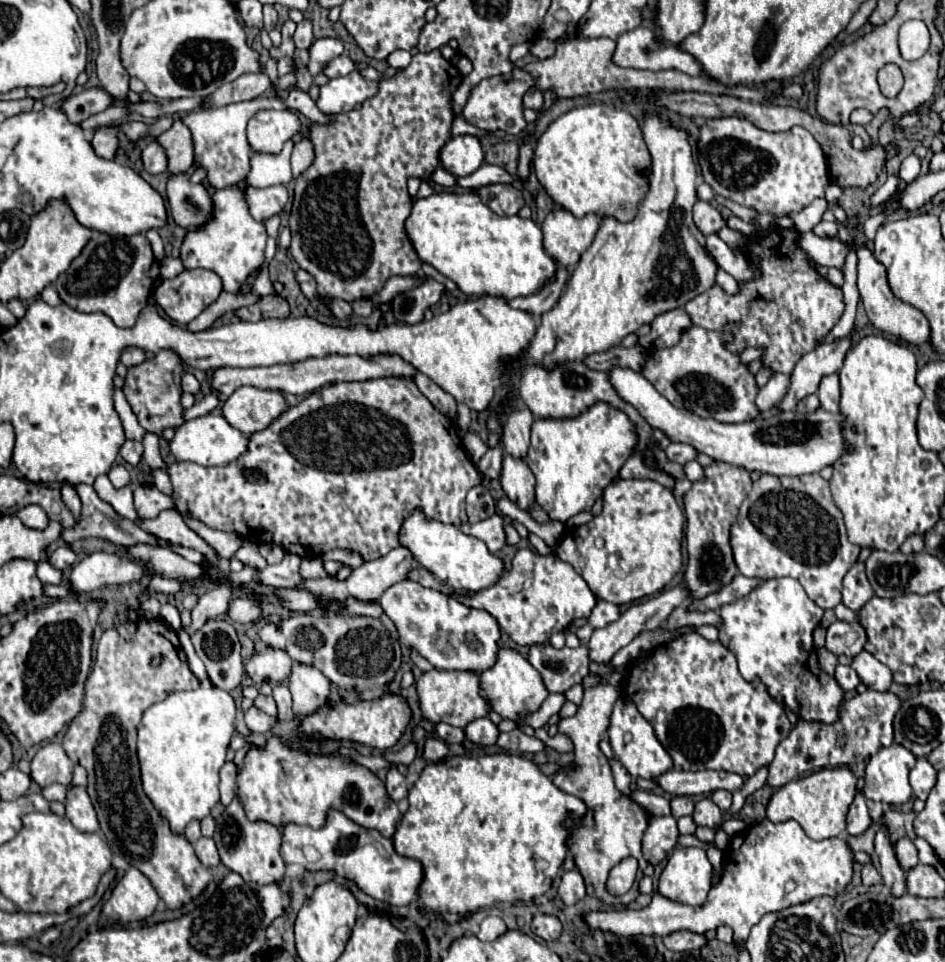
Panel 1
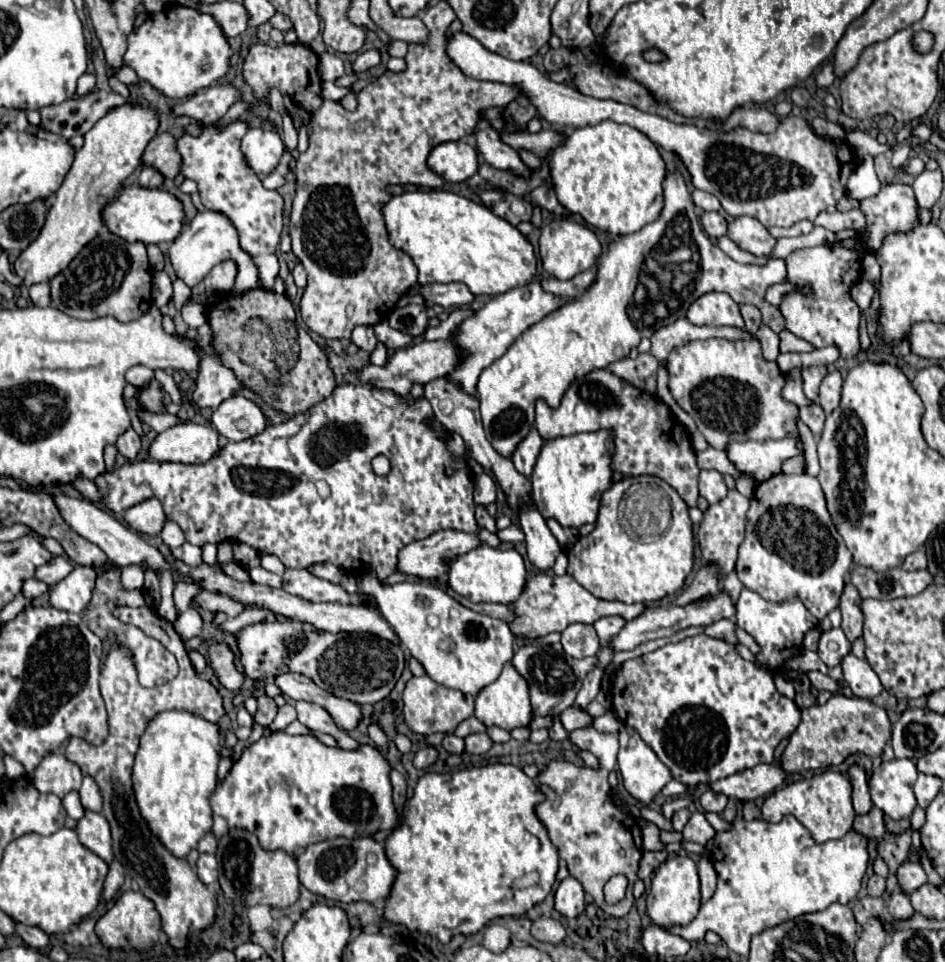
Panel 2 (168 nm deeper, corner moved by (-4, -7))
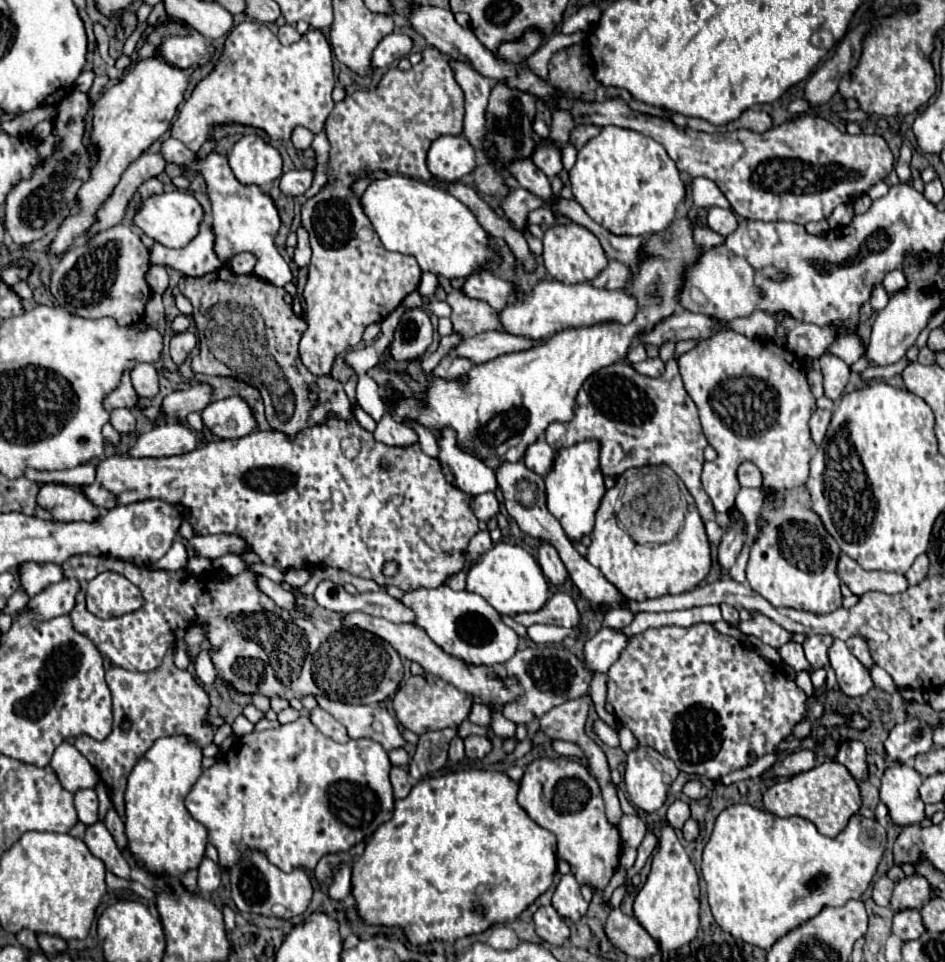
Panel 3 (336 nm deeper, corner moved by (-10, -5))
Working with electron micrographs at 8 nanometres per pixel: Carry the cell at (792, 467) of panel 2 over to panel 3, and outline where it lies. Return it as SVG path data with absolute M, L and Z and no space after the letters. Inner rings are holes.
M719 332L713 338L701 340L697 348L685 352L679 358L679 370L687 394L693 398L695 406L699 408L703 434L719 454L717 460L705 462L701 476L703 488L709 494L717 512L733 510L735 496L739 492L735 470L743 460L751 460L761 470L767 492L785 490L807 482L809 460L817 452L817 446L811 440L807 424L817 406L803 372L803 364L795 358L793 352L789 352L787 348L777 348L769 340L759 340L759 338L749 340L735 332Z

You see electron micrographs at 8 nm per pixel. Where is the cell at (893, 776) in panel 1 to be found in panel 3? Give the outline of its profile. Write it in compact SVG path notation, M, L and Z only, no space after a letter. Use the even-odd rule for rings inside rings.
M895 764L881 778L881 802L889 808L889 816L899 826L917 824L925 818L923 800L917 788L921 786L919 772L909 764Z

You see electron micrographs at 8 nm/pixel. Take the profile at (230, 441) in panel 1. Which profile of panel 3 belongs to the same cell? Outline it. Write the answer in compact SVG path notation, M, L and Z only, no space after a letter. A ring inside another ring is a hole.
M161 424L155 426L151 432L141 434L133 448L129 450L131 456L175 456L175 454L187 454L201 446L201 436L193 432L191 428L183 424Z

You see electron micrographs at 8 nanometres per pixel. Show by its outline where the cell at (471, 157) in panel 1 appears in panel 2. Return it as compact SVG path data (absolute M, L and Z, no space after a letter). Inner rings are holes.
M463 140L443 142L429 152L427 164L447 182L463 182L477 172L477 152Z

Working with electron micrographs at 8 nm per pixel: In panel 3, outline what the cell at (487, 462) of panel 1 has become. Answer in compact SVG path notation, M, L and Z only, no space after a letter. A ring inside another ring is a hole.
M485 492L485 494L479 494L473 498L471 508L479 520L489 520L499 512L499 502L493 492Z

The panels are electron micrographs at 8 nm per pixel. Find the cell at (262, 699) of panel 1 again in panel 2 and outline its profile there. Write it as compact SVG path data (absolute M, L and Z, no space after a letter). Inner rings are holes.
M267 694L259 696L257 702L259 702L259 708L257 708L255 720L257 720L259 724L263 724L263 726L269 726L269 724L275 720L275 716L277 716L277 704L275 704L273 698L267 696Z

